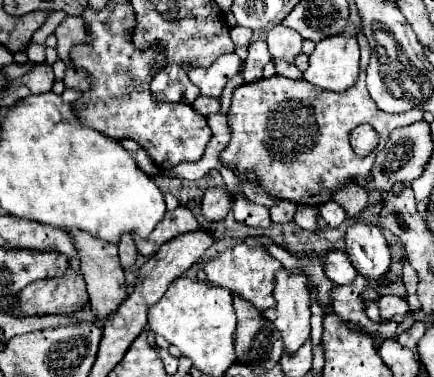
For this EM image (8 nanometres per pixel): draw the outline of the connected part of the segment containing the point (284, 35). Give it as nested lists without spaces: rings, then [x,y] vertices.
[[[274,25],[268,29],[266,35],[268,49],[274,59],[284,59],[284,61],[294,61],[294,57],[302,51],[302,37],[300,33],[284,27],[284,25]]]

